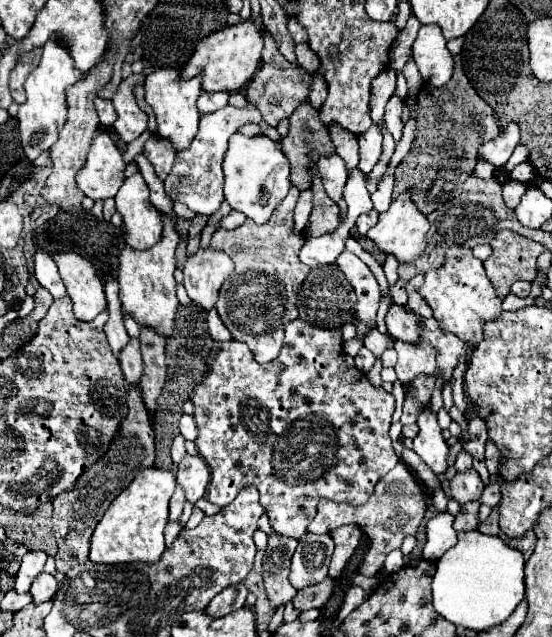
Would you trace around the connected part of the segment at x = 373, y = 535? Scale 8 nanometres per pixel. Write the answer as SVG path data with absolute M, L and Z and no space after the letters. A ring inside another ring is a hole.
M399 461L395 465L395 469L391 469L375 487L375 493L371 495L371 499L365 505L353 507L347 503L333 503L333 501L319 501L317 505L317 515L309 525L309 531L317 535L329 534L339 525L347 525L347 523L355 523L361 527L361 531L369 537L371 545L369 551L363 559L363 565L359 569L361 575L365 577L373 577L383 569L385 557L389 551L399 549L403 539L407 535L415 535L423 517L427 511L427 495L425 495L425 487L419 483L419 479L413 475L413 471Z

